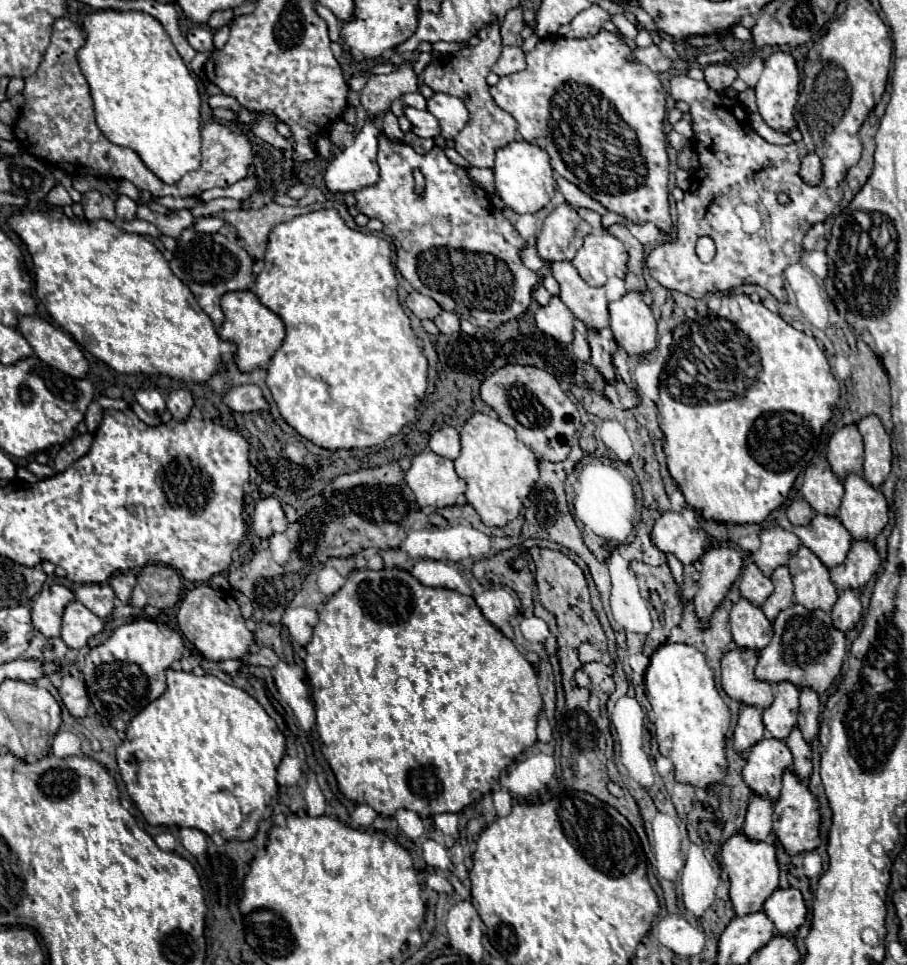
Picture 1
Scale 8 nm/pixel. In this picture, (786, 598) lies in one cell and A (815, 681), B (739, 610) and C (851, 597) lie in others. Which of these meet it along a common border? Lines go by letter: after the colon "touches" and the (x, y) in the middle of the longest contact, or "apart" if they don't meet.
A: touches (782, 610)
B: touches (765, 616)
C: apart

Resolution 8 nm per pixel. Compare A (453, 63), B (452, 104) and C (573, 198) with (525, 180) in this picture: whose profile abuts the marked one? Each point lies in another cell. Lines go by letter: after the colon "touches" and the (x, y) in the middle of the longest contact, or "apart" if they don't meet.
A: touches (501, 148)
B: apart
C: touches (554, 182)

